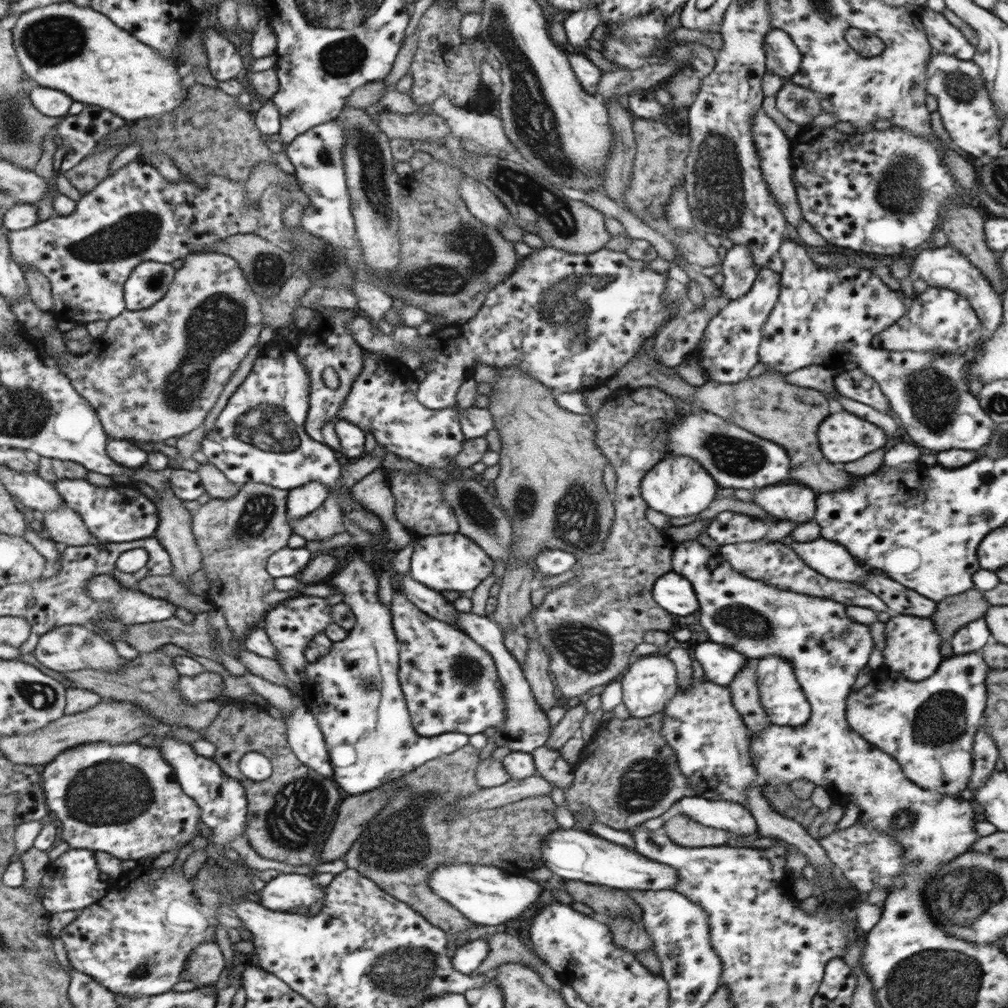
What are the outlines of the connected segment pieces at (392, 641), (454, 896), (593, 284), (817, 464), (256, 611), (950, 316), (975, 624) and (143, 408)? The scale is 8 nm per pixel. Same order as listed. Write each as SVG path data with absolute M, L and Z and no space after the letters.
M351 549L351 554L341 562L327 581L342 594L344 604L350 606L356 623L348 631L346 639L328 643L329 652L316 661L306 664L301 689L304 691L304 706L316 718L324 735L330 763L334 769L334 782L344 795L362 795L387 783L408 775L416 767L429 760L452 754L466 746L469 736L462 733L444 733L433 737L420 736L412 727L411 717L399 680L399 644L392 626L391 610L378 597L378 582L381 569L362 550Z
M444 863L430 873L428 886L440 898L450 902L474 926L485 925L488 928L516 920L516 917L520 917L538 900L538 896L544 889L527 876L521 877L495 866L479 865L478 863L474 863L474 865Z
M545 246L543 248L534 248L533 252L527 257L520 258L520 262L516 266L516 270L509 274L506 280L502 280L498 286L494 286L491 292L487 295L487 298L483 306L479 309L470 320L466 321L466 326L460 324L458 332L466 338L466 342L462 344L456 344L458 352L462 354L462 358L446 358L438 357L438 334L433 332L430 335L422 337L418 333L417 327L407 327L406 325L402 327L396 327L391 334L384 334L380 329L374 329L372 323L363 317L354 317L346 323L346 330L352 334L352 338L362 346L366 351L373 351L374 353L386 354L391 357L400 355L402 350L410 348L410 350L416 350L418 356L420 356L420 362L422 362L422 368L426 368L426 377L424 381L419 384L418 392L416 398L422 405L430 410L442 410L444 408L455 408L456 394L462 386L462 382L466 382L468 378L471 378L476 370L478 364L487 364L488 366L493 366L495 368L518 368L518 370L524 370L526 374L530 374L532 377L538 379L544 386L554 390L556 393L559 392L572 392L580 390L582 388L596 388L600 387L602 384L613 377L617 371L619 371L628 361L632 360L634 356L638 353L638 350L642 348L642 344L654 336L654 332L672 316L677 314L682 314L684 309L667 308L665 304L665 293L666 293L666 280L668 280L668 275L666 273L658 273L652 271L651 269L645 268L646 262L640 260L631 259L626 252L614 252L606 247L597 250L596 252L590 254L574 254L564 252L564 250L558 250L552 247Z
M762 373L736 384L704 383L692 393L690 404L686 402L685 407L689 410L702 408L702 411L725 418L759 438L782 446L790 458L789 477L817 494L842 491L854 485L854 475L838 470L819 448L818 429L824 418L830 415L828 398L820 391L790 384L782 373Z
M248 482L240 485L240 492L234 498L210 499L193 513L192 530L202 556L201 568L207 570L209 589L206 598L210 607L222 610L229 629L234 632L232 640L239 643L241 648L247 638L246 634L258 626L262 627L272 608L272 605L264 602L264 596L275 589L275 578L268 571L269 558L274 551L286 547L288 538L293 534L287 513L288 491L289 489L277 489L268 484Z
M928 287L923 294L916 295L910 309L892 326L878 333L872 344L886 350L912 350L912 352L944 352L969 355L987 335L980 317L971 303L948 288Z
M984 617L976 619L962 626L958 632L954 632L952 651L954 655L964 655L979 652L992 636L988 623Z
M218 252L190 253L184 259L182 268L177 270L177 278L174 278L173 284L169 287L169 293L157 305L140 311L124 310L116 318L111 318L108 321L107 330L104 334L93 338L93 346L86 354L74 355L67 352L66 355L58 359L57 366L60 367L62 373L69 377L72 385L77 389L77 393L83 395L97 411L105 433L110 440L135 439L138 443L161 442L169 438L178 440L179 437L192 432L194 428L198 428L204 422L204 418L208 416L208 412L212 410L216 400L220 398L220 392L224 390L228 378L232 377L246 354L258 342L258 336L262 332L264 314L262 314L263 310L260 310L260 302L258 302L256 294L252 294L252 289L253 287L250 286L245 273L240 270L237 259Z

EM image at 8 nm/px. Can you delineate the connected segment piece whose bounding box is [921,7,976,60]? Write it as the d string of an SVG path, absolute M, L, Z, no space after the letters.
M925 8L921 21L926 31L930 46L940 54L954 55L962 60L970 60L974 56L975 46L954 27L940 12Z

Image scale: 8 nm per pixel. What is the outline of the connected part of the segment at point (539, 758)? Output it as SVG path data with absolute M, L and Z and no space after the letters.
M540 746L530 752L535 764L536 771L541 774L554 788L560 786L567 790L573 780L574 765L561 750L548 750L546 746Z

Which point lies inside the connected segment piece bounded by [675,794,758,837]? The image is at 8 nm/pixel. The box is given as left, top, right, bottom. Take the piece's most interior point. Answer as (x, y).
(730, 816)

